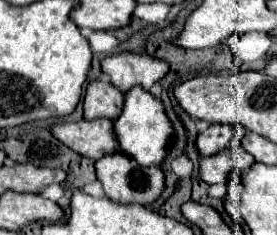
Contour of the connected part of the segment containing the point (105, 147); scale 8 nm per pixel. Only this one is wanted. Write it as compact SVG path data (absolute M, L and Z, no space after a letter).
M109 119L55 123L49 127L49 131L57 141L63 141L63 145L89 159L99 159L105 153L113 153L117 149L117 139L113 137L113 121Z

